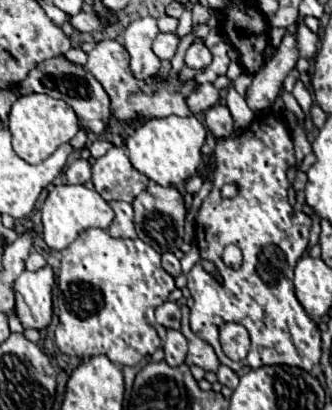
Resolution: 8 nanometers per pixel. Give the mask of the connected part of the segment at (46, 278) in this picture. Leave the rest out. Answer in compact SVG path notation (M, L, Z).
M49 265L45 273L21 273L21 305L19 321L21 325L33 329L45 329L53 317L53 285L55 275Z

